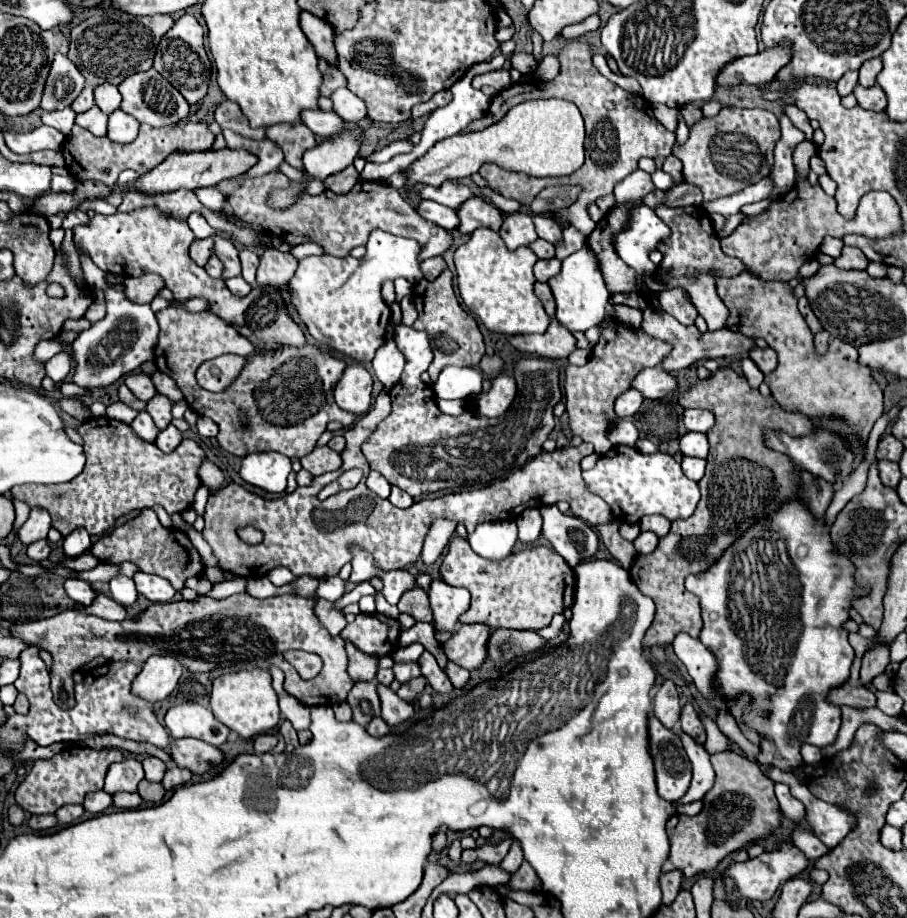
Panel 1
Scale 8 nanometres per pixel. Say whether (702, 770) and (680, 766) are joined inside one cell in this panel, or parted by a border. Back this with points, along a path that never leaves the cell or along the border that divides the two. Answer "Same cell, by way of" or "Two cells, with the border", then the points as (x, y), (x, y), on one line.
Two cells, with the border (677, 803), (683, 799), (687, 790), (689, 790), (692, 780), (692, 764), (685, 752), (678, 732)

